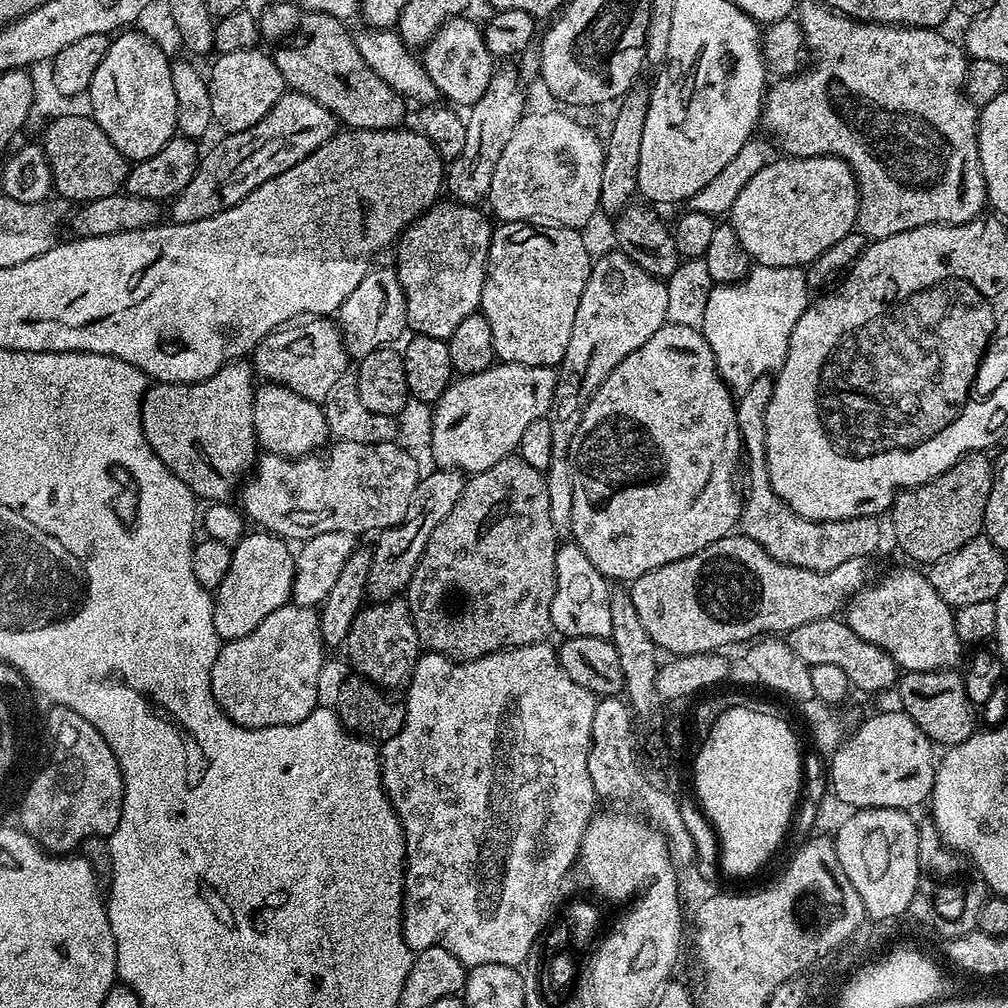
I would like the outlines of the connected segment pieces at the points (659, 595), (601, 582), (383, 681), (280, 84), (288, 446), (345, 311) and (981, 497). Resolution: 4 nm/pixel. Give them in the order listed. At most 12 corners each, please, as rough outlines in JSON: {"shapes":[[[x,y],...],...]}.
{"shapes":[[[743,534],[631,581],[673,657],[787,634],[865,587]],[[576,543],[556,549],[561,637],[611,637],[609,581]],[[376,602],[348,631],[351,671],[403,689],[422,655],[404,602]],[[259,47],[219,53],[207,77],[225,133],[264,118],[286,91]],[[280,384],[253,391],[256,442],[299,458],[329,443],[324,409]],[[373,267],[342,302],[356,362],[408,328],[395,267]],[[983,451],[895,493],[896,544],[937,564],[983,533]]]}

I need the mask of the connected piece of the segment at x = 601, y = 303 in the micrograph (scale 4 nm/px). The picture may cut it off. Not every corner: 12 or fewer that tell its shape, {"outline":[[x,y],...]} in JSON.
{"outline":[[624,252],[592,262],[546,419],[550,522],[572,536],[568,462],[598,386],[668,320]]}

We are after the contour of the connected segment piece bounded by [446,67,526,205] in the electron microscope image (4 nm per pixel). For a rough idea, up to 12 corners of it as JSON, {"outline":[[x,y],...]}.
{"outline":[[497,67],[467,109],[447,195],[479,205],[526,114],[515,67]]}

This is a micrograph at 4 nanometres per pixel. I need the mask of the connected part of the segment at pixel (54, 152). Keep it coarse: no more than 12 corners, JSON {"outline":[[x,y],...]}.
{"outline":[[91,115],[58,117],[42,147],[57,197],[125,187],[129,161]]}

